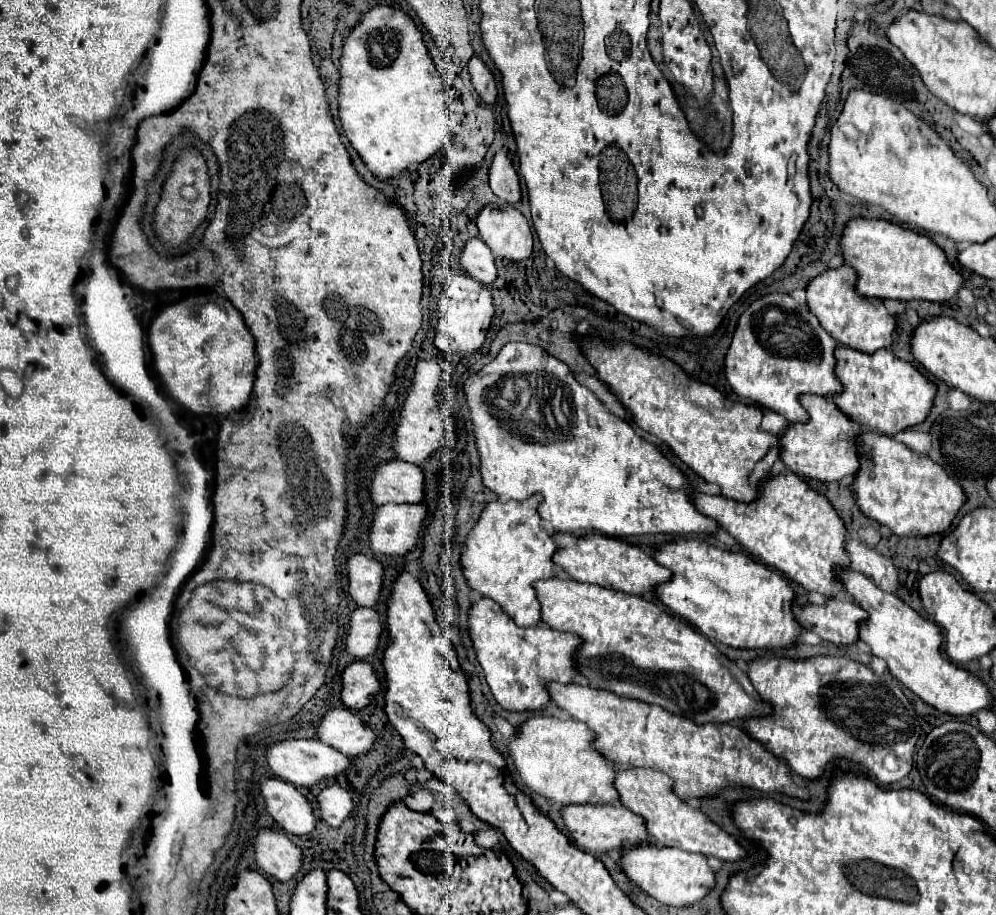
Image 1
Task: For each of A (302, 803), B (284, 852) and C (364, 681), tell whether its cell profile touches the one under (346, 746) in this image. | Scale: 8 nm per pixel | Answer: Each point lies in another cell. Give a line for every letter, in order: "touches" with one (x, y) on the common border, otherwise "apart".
A: apart
B: apart
C: touches (351, 709)

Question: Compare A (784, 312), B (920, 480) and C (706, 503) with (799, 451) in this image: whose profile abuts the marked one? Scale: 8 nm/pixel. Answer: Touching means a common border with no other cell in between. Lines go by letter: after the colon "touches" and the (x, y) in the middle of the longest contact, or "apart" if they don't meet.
A: touches (805, 408)
B: touches (858, 441)
C: touches (798, 475)

